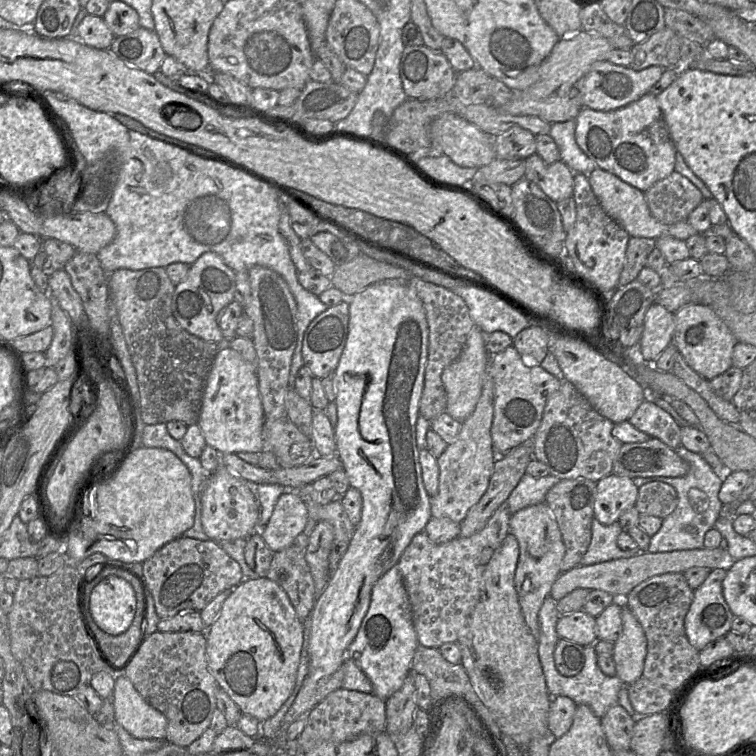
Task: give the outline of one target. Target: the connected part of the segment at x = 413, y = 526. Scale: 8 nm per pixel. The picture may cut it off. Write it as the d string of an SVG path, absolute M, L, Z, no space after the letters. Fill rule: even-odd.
M387 279L375 283L353 296L349 305L348 336L339 363L334 371L337 424L334 428L337 455L350 487L360 491L362 516L349 547L333 569L326 588L317 595L311 612L308 644L309 673L326 677L342 667L346 652L355 639L369 608L374 584L392 567L413 537L424 531L431 519L430 496L425 490L416 422L424 387L428 360L429 328L421 300L407 281Z

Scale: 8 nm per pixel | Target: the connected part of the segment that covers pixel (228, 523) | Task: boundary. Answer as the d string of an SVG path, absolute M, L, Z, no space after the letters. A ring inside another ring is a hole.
M223 465L219 466L213 473L207 475L205 489L201 495L201 523L209 540L224 542L247 539L257 530L257 522L259 518L258 500L252 489L248 487L248 482L250 481L240 478Z

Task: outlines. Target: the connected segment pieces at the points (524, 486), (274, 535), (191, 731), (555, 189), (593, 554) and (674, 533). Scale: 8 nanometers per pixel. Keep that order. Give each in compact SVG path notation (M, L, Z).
M526 473L504 504L514 514L525 507L545 502L548 491L559 481L558 477L551 474L535 478Z
M286 490L273 510L268 523L261 529L261 536L273 552L293 545L308 521L308 512L303 499L297 491Z
M155 631L149 635L137 656L123 671L142 698L166 717L167 743L187 748L210 727L213 712L217 708L217 683L209 672L206 661L206 633Z
M535 153L524 163L524 178L535 183L554 202L573 197L575 173L564 162L548 163Z
M596 518L592 520L592 538L589 547L581 560L581 565L592 565L619 558L630 558L639 554L637 550L622 550L617 544L617 538L623 529L619 521L604 525Z
M682 446L676 451L689 464L690 468L686 475L681 477L636 477L632 479L638 488L653 481L664 482L672 485L678 494L676 508L663 518L661 528L655 535L651 536L648 548L651 553L703 548L704 537L707 531L714 527L723 506L718 496L723 481L715 474L702 455Z

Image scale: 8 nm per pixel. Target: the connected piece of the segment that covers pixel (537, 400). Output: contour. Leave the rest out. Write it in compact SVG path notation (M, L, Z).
M513 344L491 356L490 374L494 383L491 438L496 454L501 456L520 444L531 443L541 424L548 399L559 390L564 380L556 378L541 365L524 359Z

